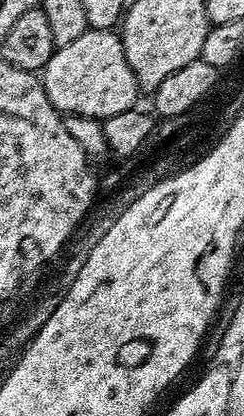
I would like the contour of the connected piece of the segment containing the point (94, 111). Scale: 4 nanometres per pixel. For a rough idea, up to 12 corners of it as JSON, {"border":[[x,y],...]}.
{"border":[[87,27],[40,73],[66,116],[106,120],[139,102],[122,37]]}

